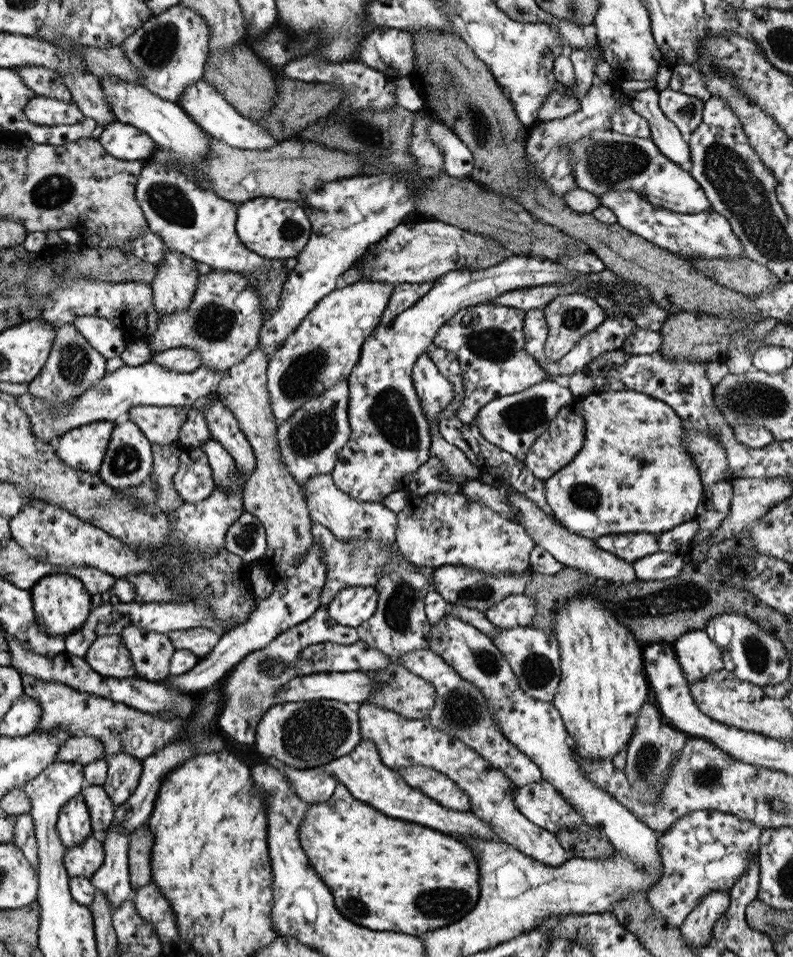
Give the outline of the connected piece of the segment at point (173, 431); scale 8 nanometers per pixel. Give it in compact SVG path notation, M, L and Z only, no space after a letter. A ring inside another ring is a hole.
M140 405L132 407L127 413L129 420L138 424L140 431L151 444L175 446L189 410L171 406Z

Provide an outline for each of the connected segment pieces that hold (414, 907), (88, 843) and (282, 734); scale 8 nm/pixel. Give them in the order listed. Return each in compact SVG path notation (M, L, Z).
M340 786L327 802L308 806L298 835L310 866L330 889L336 900L336 909L350 923L374 931L423 937L430 930L458 923L478 904L481 893L479 866L468 845L433 828L388 817L354 799L344 787Z
M92 834L88 839L82 841L80 845L66 852L63 865L69 878L76 878L77 876L91 878L102 866L104 859L106 859L104 843L98 841L98 838Z
M305 700L272 705L256 729L258 755L297 769L316 768L352 752L361 740L356 705L338 700Z

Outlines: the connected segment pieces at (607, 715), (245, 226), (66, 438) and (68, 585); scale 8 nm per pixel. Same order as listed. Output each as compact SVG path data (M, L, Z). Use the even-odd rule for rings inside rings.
M575 597L564 600L555 615L555 635L561 658L561 677L553 696L553 705L558 709L569 740L575 744L575 754L580 758L614 758L620 750L627 748L633 737L638 713L650 700L649 687L643 665L644 643L636 640L628 627L611 615L596 597Z
M254 197L237 208L236 234L238 238L258 256L268 259L297 257L306 246L312 225L300 203L278 200L274 197Z
M98 421L74 428L59 438L55 451L72 468L99 472L114 426L114 421Z
M72 575L46 576L36 583L30 591L37 625L43 627L50 636L66 637L76 632L86 622L96 603L95 597L83 587L82 581Z

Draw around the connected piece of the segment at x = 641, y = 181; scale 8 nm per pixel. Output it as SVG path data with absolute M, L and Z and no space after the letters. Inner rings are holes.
M612 129L592 131L589 136L569 144L569 167L576 186L598 197L612 190L635 190L654 208L662 207L687 215L712 209L698 181L679 164L666 158L651 138L626 136Z

